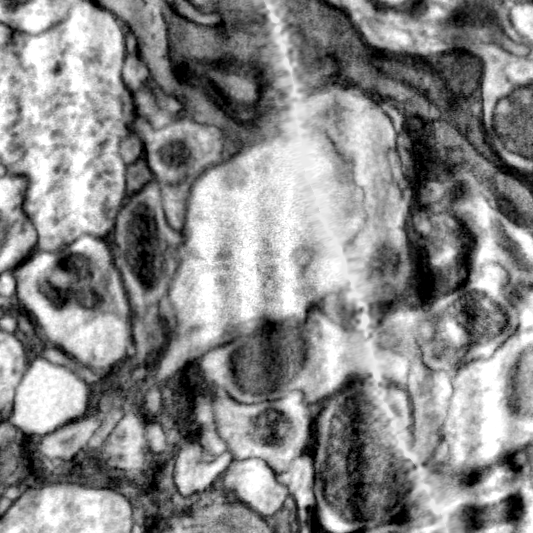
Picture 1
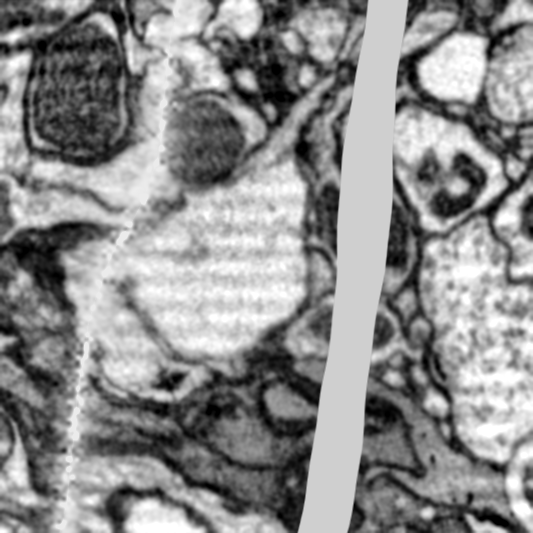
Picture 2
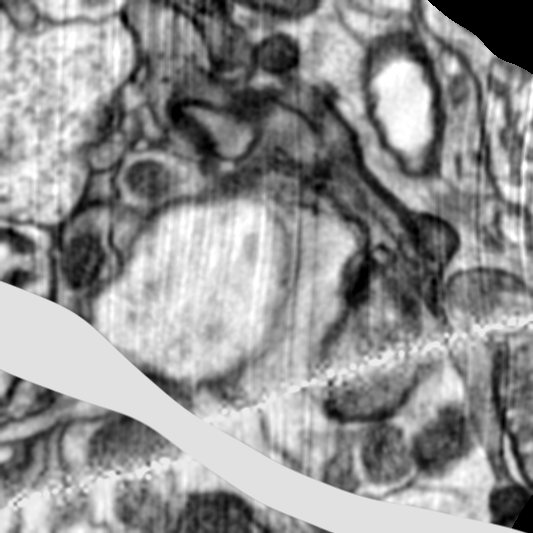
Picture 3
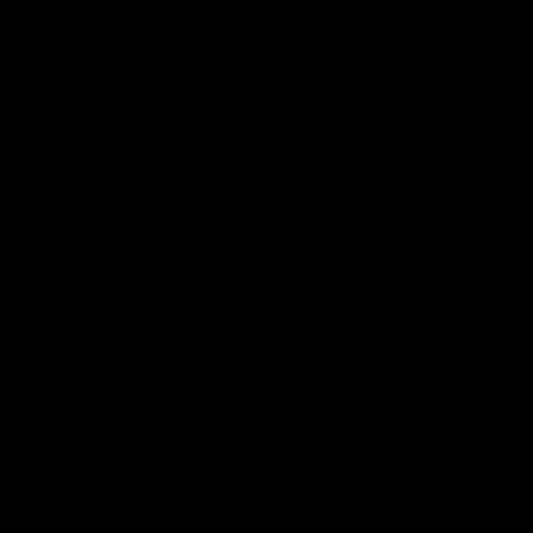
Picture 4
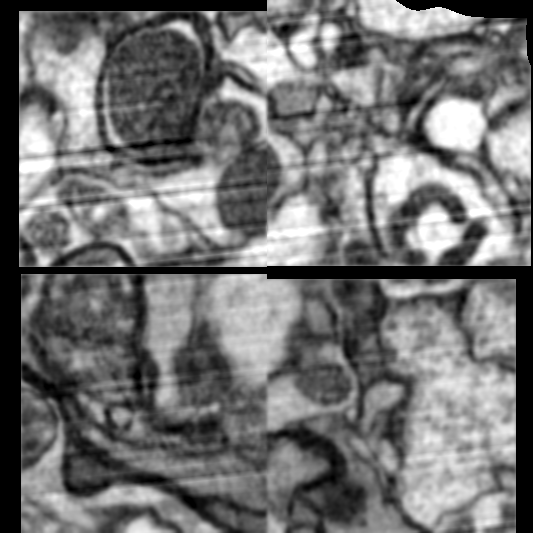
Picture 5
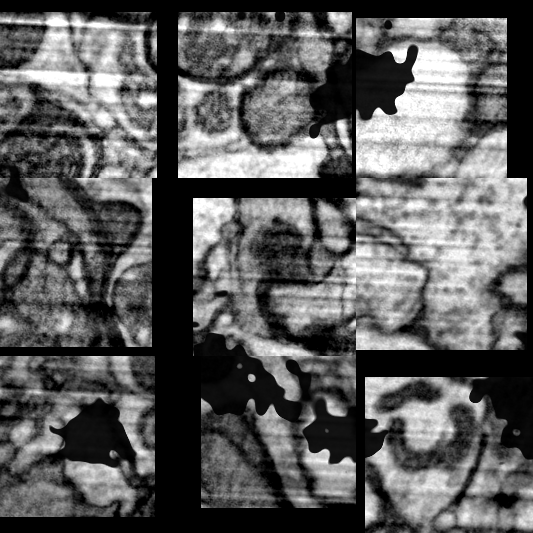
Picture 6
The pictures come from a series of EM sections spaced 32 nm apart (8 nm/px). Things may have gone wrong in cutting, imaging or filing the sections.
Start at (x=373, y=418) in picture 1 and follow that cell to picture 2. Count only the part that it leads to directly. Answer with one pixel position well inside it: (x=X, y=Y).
(x=78, y=85)

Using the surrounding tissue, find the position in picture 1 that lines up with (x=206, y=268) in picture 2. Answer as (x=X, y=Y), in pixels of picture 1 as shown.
(x=292, y=236)

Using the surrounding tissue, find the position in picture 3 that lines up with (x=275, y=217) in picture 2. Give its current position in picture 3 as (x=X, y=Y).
(x=134, y=306)

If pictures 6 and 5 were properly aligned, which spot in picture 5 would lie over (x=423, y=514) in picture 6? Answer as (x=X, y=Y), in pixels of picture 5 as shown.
(x=388, y=155)

